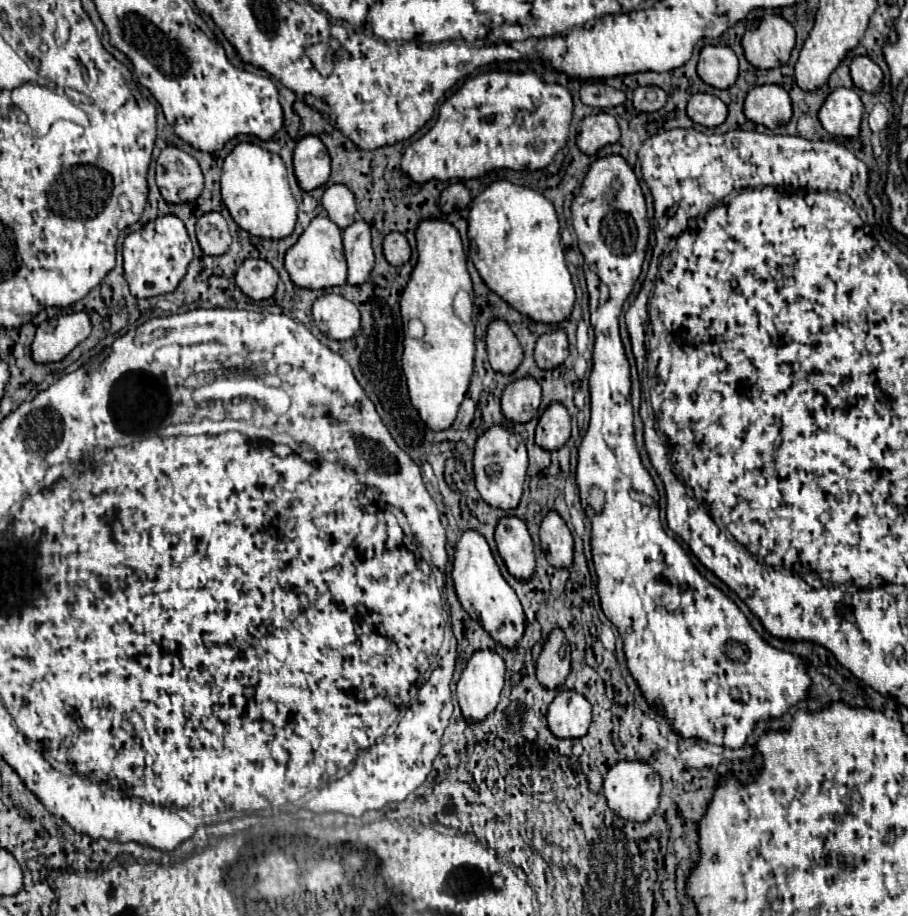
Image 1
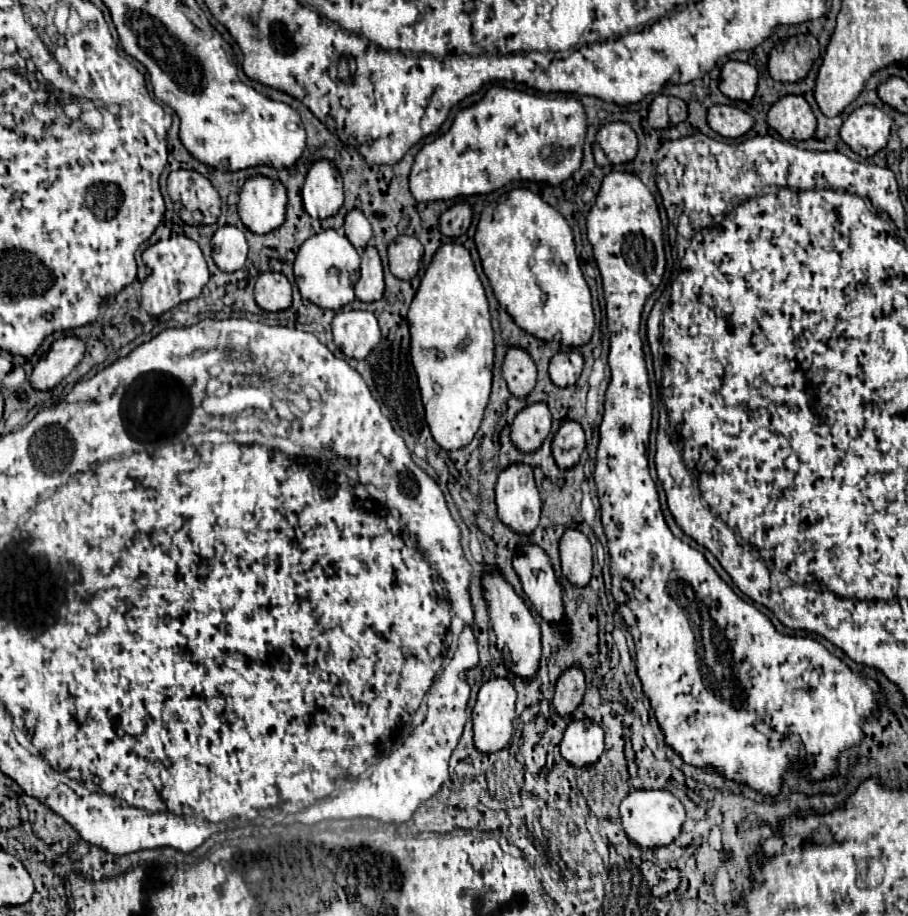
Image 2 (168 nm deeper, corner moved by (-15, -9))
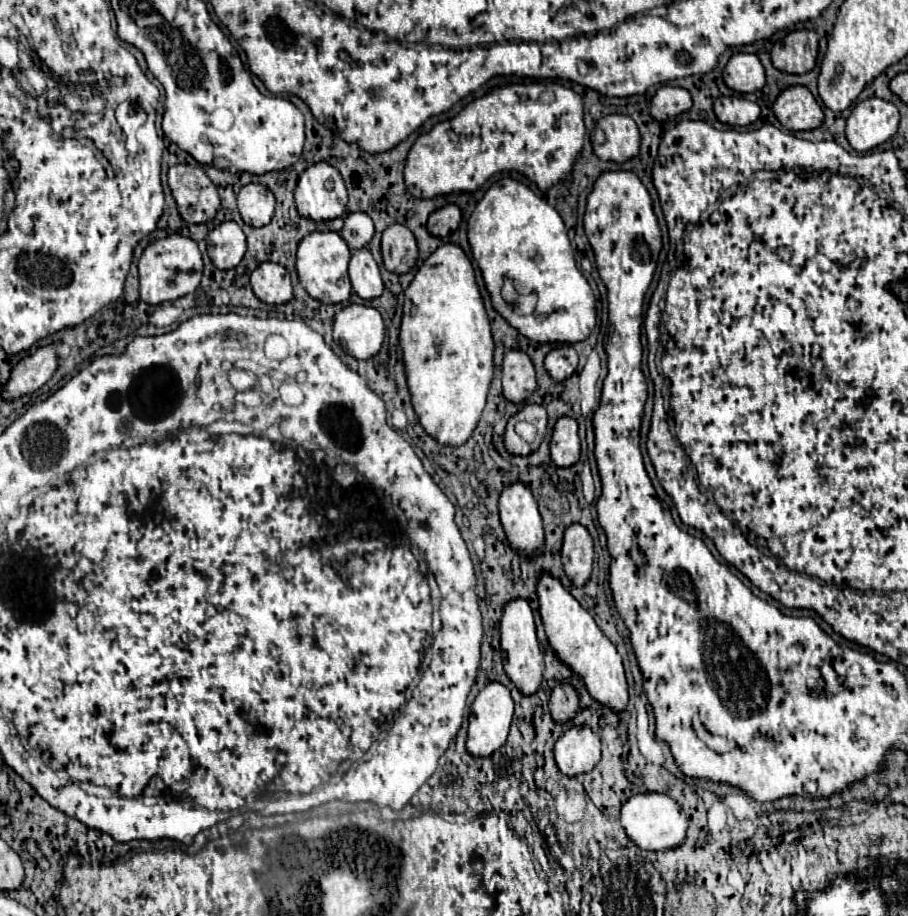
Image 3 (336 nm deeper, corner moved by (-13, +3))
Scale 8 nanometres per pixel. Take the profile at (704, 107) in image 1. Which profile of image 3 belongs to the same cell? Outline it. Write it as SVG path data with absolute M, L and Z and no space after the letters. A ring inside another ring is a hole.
M719 97L719 99L715 99L713 109L721 123L727 123L733 127L735 125L739 125L739 127L751 125L757 121L757 117L761 113L757 103L747 101L743 97Z

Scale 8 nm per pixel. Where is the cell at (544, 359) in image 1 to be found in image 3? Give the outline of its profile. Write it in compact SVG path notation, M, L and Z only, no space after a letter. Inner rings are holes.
M561 345L549 351L549 355L545 357L545 369L549 371L549 375L561 383L567 377L573 375L573 371L577 369L577 353L571 345Z

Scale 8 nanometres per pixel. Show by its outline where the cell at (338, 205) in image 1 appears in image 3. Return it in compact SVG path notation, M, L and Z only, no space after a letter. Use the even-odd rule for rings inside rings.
M353 213L345 217L345 227L341 229L341 237L345 239L351 251L363 249L373 237L373 221L365 213Z

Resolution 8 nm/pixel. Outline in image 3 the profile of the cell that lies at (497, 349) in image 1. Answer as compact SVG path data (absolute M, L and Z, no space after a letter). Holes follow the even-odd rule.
M507 351L503 359L503 397L511 403L527 401L537 383L531 359L523 351Z

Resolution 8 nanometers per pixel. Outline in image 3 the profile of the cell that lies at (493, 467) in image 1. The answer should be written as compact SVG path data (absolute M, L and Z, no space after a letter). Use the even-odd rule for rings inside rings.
M509 485L499 497L499 515L513 551L531 557L545 543L543 521L531 491L521 485Z

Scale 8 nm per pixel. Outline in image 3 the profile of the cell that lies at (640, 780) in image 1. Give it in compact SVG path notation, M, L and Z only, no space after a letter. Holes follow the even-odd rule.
M663 793L633 795L633 799L629 799L621 809L621 825L627 837L639 849L645 849L645 851L665 851L665 849L681 847L685 841L685 831L687 831L687 819L681 807Z

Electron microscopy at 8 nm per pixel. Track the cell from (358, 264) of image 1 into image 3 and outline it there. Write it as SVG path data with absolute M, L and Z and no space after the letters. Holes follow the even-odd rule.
M359 249L359 251L351 253L349 279L351 279L353 291L365 301L375 299L383 293L383 281L381 281L379 267L377 267L371 251L367 251L367 249Z

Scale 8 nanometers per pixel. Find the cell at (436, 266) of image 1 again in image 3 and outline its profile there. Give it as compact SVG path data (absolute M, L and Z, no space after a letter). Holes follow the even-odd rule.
M441 245L419 267L405 291L399 345L421 427L441 445L463 445L479 423L493 381L493 339L473 265L461 247Z

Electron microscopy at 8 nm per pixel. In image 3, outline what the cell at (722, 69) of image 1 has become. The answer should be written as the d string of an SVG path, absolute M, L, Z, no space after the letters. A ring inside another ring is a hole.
M735 53L723 69L723 81L737 93L753 93L765 85L765 69L757 55Z

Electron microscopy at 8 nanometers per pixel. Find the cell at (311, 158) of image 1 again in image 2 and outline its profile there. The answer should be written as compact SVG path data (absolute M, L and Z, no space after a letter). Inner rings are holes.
M329 159L311 165L301 189L303 207L311 217L331 217L343 205L343 181Z

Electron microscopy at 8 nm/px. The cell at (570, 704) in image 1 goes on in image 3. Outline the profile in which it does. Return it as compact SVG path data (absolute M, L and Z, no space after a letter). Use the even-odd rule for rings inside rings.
M571 727L555 743L555 763L567 777L589 773L601 759L601 741L593 731L583 727Z

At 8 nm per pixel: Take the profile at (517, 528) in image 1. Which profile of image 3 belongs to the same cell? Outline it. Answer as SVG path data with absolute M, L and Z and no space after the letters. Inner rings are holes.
M543 573L537 585L537 595L539 595L539 613L545 625L549 647L555 651L557 659L581 677L589 695L597 703L609 707L615 713L625 711L629 701L627 679L621 655L617 653L615 645L603 635L603 631L597 627L587 609L579 605L579 601L561 585L559 579Z

